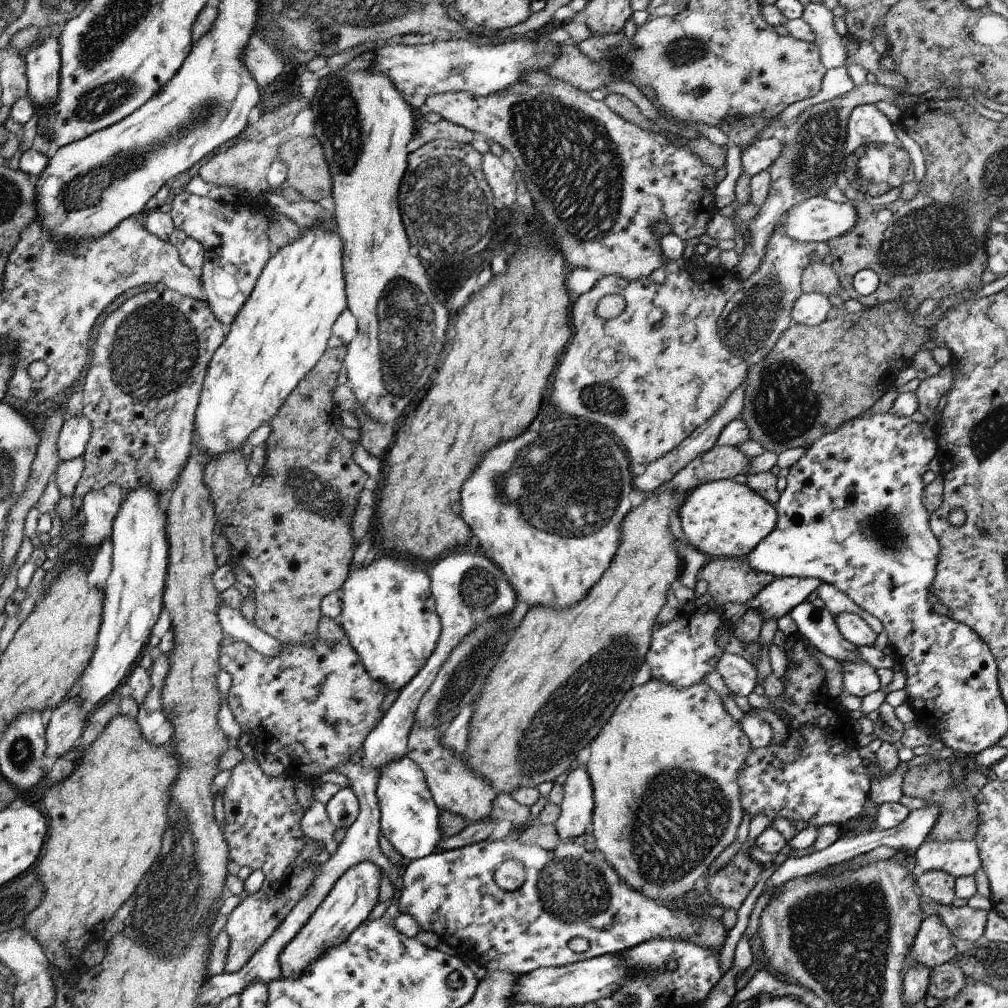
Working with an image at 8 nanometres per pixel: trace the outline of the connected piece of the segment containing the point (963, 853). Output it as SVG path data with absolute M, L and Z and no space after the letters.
M926 840L913 854L912 865L924 870L948 872L954 879L973 876L982 867L975 840Z

